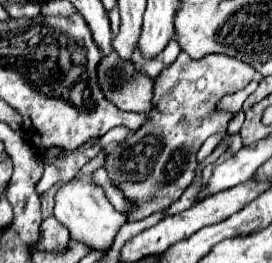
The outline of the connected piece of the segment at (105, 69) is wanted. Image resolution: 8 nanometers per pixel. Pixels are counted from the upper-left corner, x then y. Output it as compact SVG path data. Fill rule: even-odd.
M109 53L97 65L97 81L103 95L121 111L135 111L135 113L149 113L153 109L153 79L147 73L141 73L131 61L119 59L117 53Z

